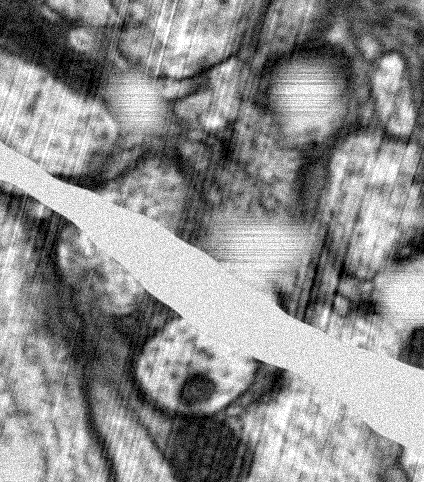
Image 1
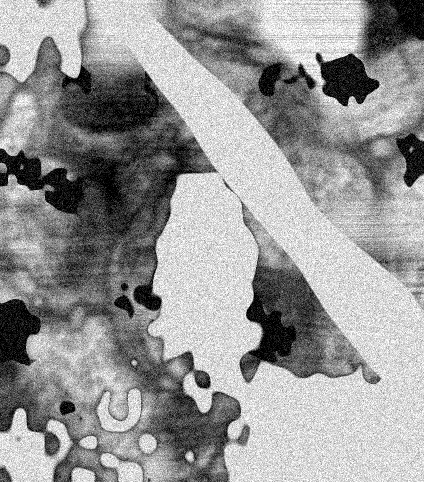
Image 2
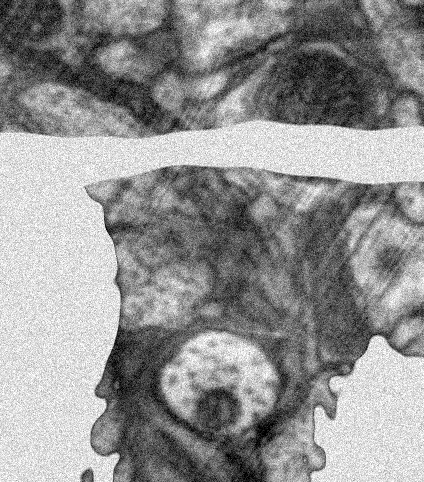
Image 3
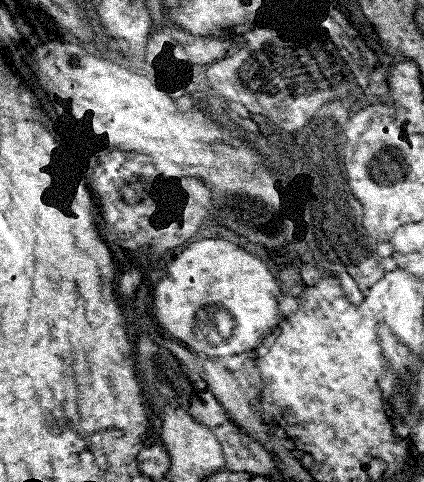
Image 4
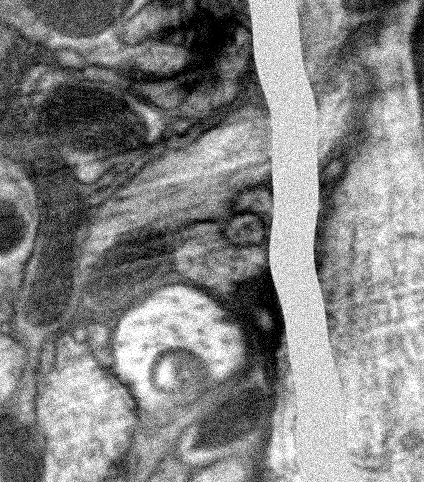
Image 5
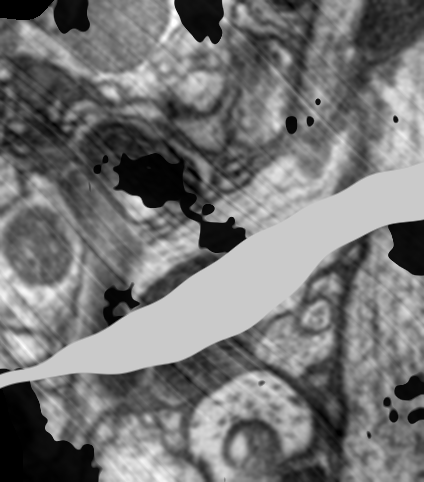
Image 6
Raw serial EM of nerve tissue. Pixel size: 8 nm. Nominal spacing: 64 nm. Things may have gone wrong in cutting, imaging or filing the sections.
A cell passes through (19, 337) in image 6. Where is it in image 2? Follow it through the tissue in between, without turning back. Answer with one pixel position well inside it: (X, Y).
(27, 286)

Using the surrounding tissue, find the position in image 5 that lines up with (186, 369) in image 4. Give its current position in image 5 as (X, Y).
(213, 410)

